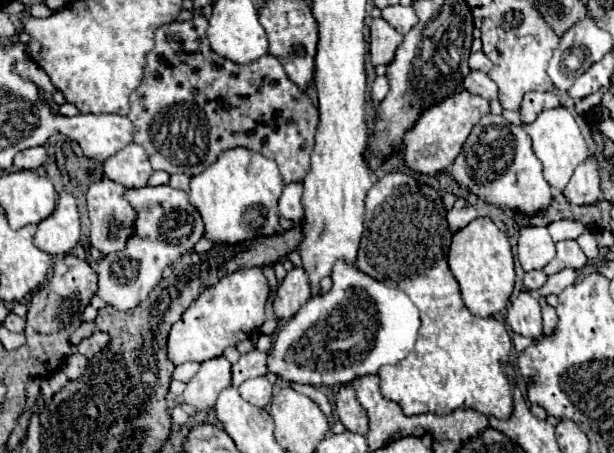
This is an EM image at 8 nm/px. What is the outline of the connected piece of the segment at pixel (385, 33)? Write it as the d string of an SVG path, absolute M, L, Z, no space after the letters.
M372 18L370 22L370 62L374 66L388 64L396 48L400 46L402 34L396 32L384 18Z

